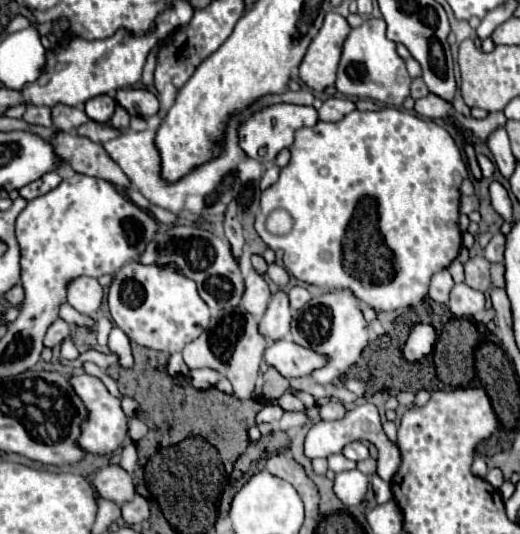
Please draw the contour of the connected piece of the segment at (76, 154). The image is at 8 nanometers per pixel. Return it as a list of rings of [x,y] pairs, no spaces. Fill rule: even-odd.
[[[60,133],[60,137],[56,137],[56,153],[60,153],[60,157],[64,157],[64,161],[68,161],[68,165],[76,173],[112,181],[120,189],[130,187],[128,177],[106,155],[106,151],[102,149],[102,143],[92,143],[90,139],[74,135],[74,133],[72,135]]]

